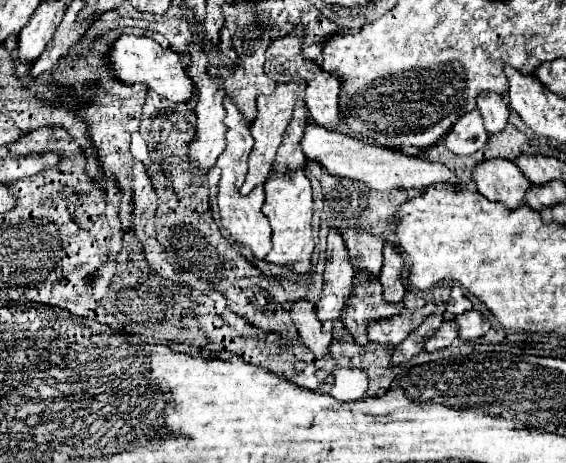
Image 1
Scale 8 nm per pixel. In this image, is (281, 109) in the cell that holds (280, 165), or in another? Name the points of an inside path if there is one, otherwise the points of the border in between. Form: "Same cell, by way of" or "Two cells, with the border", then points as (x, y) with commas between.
Two cells, with the border (272, 172), (272, 164), (276, 152), (282, 143), (287, 125), (292, 119), (297, 99), (303, 96)

